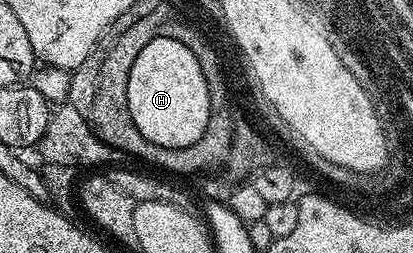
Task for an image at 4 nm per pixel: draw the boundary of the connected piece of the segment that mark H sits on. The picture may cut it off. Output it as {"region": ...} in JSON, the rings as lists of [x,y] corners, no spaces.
{"region":[[[153,36],[139,51],[127,79],[127,107],[143,138],[159,147],[183,148],[195,143],[209,122],[209,86],[206,70],[184,41]]]}

